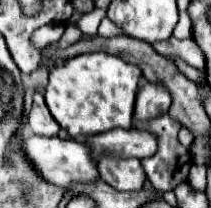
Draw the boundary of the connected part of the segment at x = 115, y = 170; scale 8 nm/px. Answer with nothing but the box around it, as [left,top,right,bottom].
[97,157,147,191]

